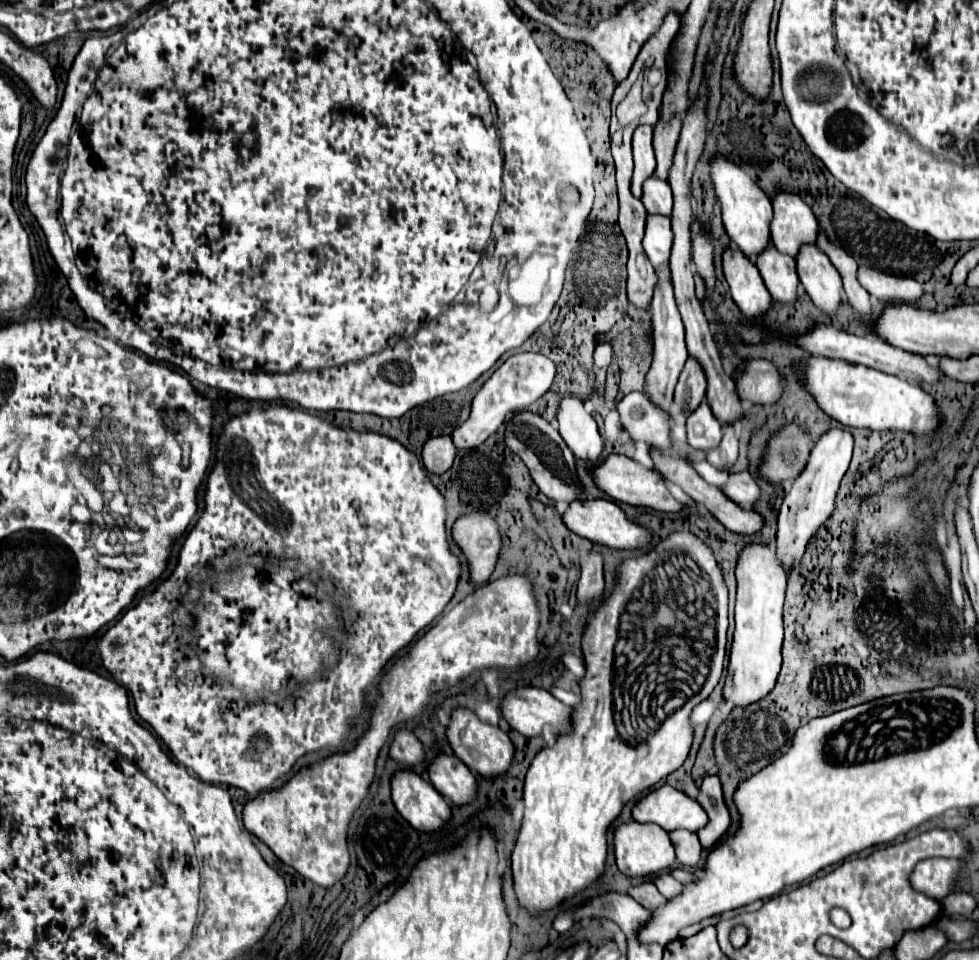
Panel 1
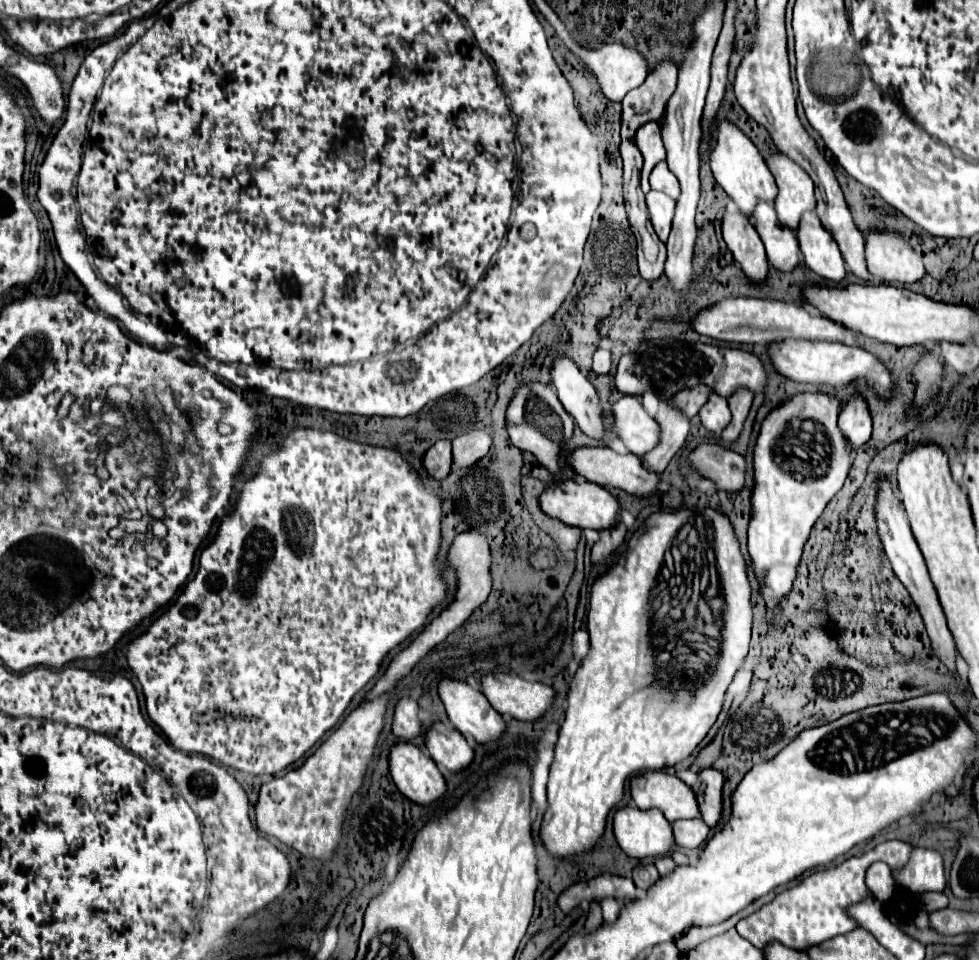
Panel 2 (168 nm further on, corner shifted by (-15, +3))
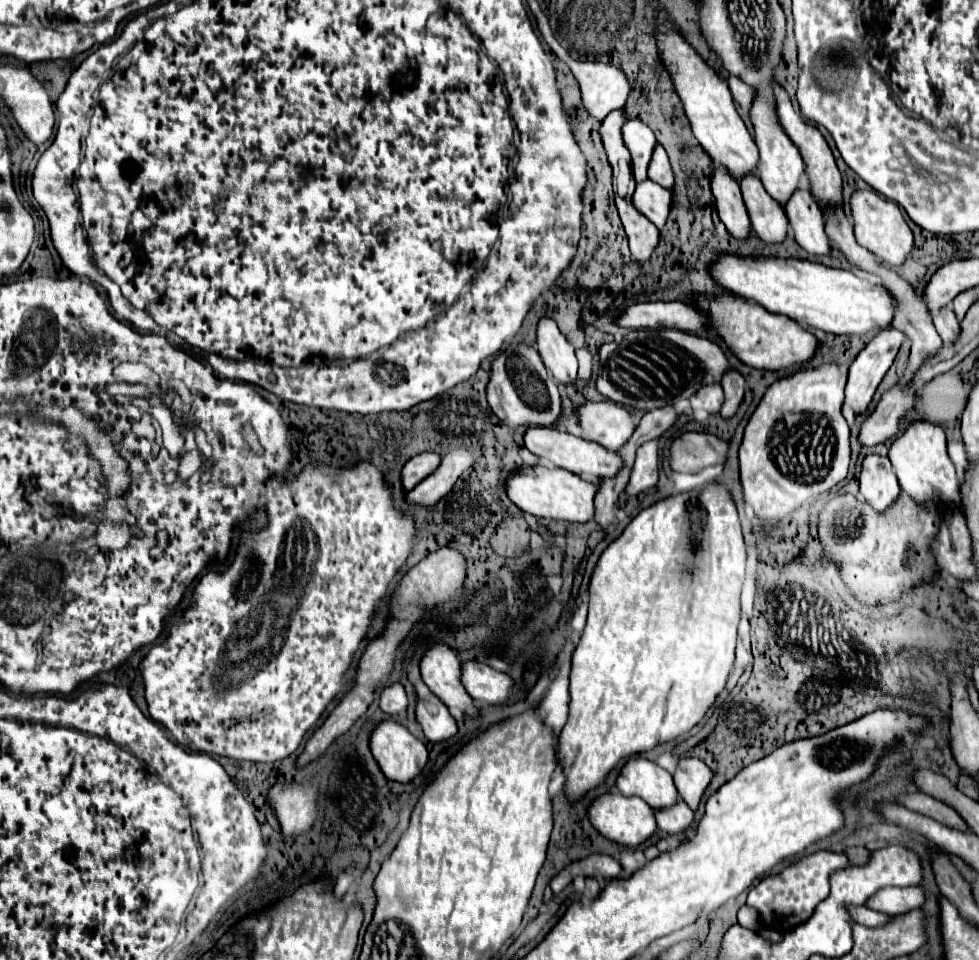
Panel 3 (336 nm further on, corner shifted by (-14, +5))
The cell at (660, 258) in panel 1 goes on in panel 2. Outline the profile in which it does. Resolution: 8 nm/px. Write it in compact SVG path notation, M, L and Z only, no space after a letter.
M650 191L646 195L650 223L656 231L656 235L660 237L660 241L668 239L672 217L674 217L674 203L676 201L672 197L668 197L666 193L660 193L660 191Z

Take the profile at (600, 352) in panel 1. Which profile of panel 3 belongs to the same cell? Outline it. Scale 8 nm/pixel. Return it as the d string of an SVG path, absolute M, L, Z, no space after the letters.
M587 347L577 349L577 361L579 361L579 379L589 379L593 373L593 355Z

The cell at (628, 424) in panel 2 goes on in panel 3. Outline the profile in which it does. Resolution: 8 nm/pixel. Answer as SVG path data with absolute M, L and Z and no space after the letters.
M587 401L579 407L579 415L585 437L601 443L611 451L619 451L623 443L631 439L637 425L629 407L615 401Z

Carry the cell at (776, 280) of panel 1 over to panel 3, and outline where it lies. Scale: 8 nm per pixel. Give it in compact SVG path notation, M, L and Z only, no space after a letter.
M755 175L743 177L741 193L755 235L765 243L783 243L789 233L785 209L779 207L775 199L771 199L771 195Z

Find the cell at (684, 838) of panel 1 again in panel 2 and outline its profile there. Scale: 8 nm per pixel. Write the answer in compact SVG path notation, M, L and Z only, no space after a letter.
M694 817L694 819L678 819L672 823L672 831L674 831L674 839L680 847L684 849L698 849L706 843L710 827L704 825L702 819Z

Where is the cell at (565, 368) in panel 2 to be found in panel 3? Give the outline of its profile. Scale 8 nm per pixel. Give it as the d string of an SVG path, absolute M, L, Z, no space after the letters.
M541 319L537 327L537 351L547 371L565 385L577 383L575 347L561 335L555 321Z

